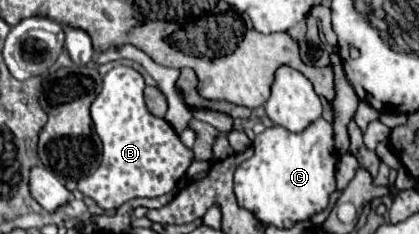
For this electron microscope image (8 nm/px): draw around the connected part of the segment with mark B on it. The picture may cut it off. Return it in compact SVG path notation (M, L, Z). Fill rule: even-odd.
M119 65L105 75L103 89L91 105L95 131L103 141L103 161L91 177L77 183L77 189L105 211L115 211L129 199L169 193L193 161L193 151L181 143L173 127L143 109L143 89L141 73Z

